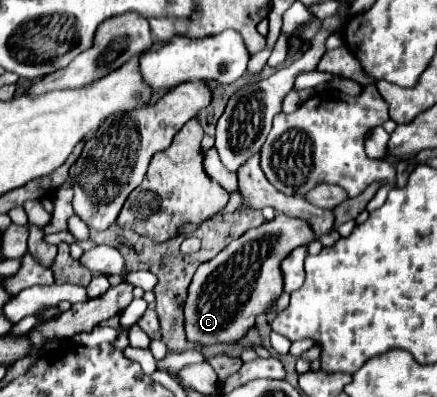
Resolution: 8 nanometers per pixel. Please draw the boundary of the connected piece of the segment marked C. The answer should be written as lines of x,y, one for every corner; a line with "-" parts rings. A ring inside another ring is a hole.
277,215
263,225
249,229
235,239
217,257
201,263
189,285
185,301
183,329
189,341
199,345
237,343
255,325
259,313
265,313
283,293
279,263
299,245
307,245
313,231
301,219

